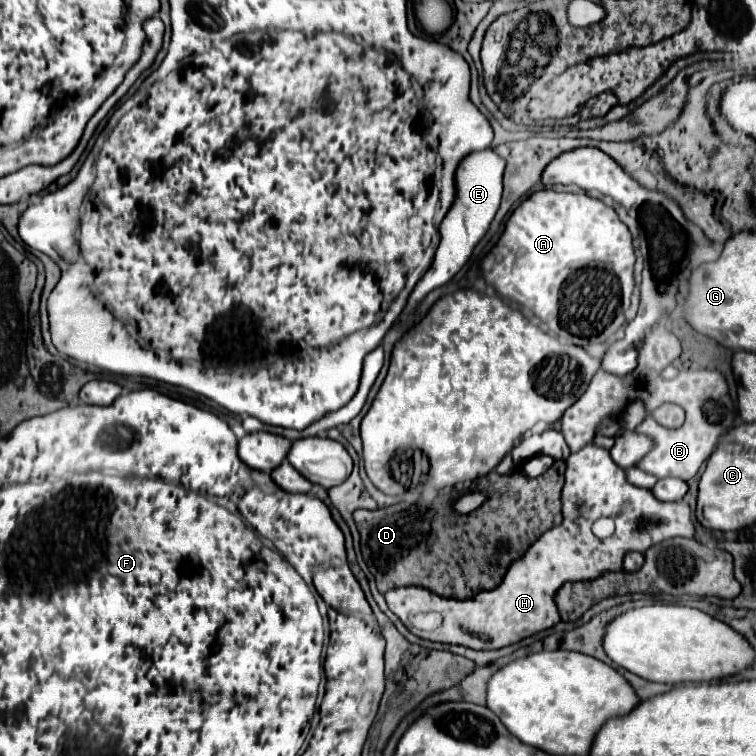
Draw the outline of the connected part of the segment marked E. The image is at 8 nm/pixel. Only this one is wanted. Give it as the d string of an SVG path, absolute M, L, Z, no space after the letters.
M492 148L480 150L480 152L470 152L456 170L456 198L452 208L448 210L448 214L444 216L442 224L440 224L440 244L434 256L434 262L430 266L430 270L422 276L422 280L416 284L414 292L408 298L408 306L404 308L402 316L408 316L418 302L434 288L444 286L470 258L474 246L480 242L480 238L486 234L490 222L494 220L494 214L500 206L500 196L502 196L502 172L504 172L506 162L492 152Z

